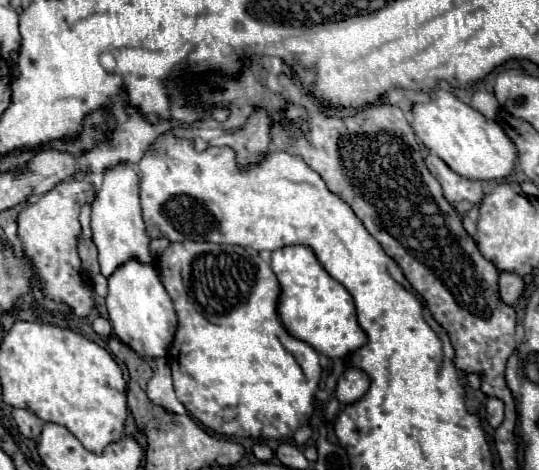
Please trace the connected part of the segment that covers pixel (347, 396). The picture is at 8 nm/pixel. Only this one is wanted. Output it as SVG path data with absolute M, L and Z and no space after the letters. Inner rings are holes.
M348 368L338 380L336 398L342 404L352 404L352 402L356 402L356 400L360 400L364 396L368 386L370 386L370 380L362 370Z

